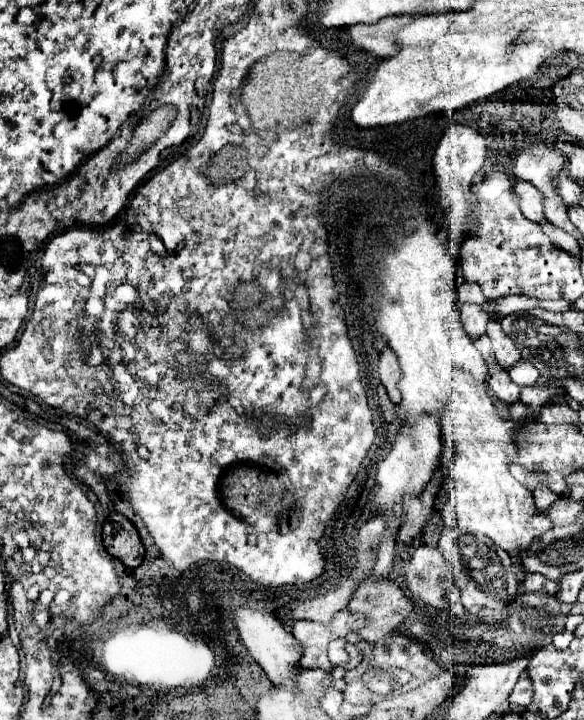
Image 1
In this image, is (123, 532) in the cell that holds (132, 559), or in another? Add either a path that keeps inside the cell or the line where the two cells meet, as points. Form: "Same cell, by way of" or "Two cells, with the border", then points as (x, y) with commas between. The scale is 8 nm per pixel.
Same cell, by way of (123, 546)

